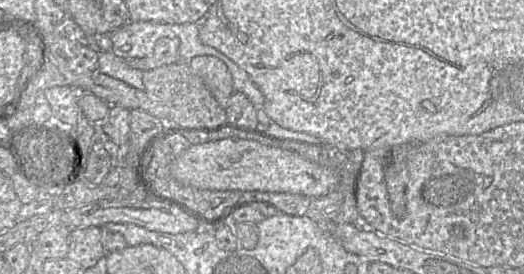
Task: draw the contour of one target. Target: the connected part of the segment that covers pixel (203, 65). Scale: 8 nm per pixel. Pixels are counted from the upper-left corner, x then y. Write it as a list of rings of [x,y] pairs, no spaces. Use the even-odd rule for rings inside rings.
[[[195,56],[189,62],[191,71],[197,75],[224,109],[234,92],[232,76],[224,62],[214,56]]]

